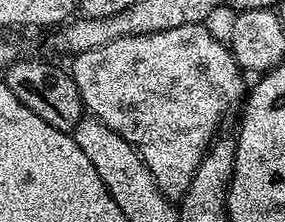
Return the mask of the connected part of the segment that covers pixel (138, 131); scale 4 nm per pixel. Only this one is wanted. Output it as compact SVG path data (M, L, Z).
M182 24L182 28L166 28L166 32L154 32L153 34L143 34L142 36L126 36L114 40L110 44L102 44L102 48L94 48L90 52L82 52L75 55L71 59L70 73L74 84L78 84L78 92L84 101L85 111L91 117L102 120L102 124L106 124L110 128L114 128L114 132L118 132L118 136L122 136L129 142L138 152L138 156L146 164L146 168L150 168L150 176L154 176L154 180L158 184L158 188L164 193L165 198L179 200L184 197L186 188L190 188L190 180L194 176L194 172L198 168L198 164L202 164L202 156L208 147L212 145L217 137L220 125L224 122L224 117L231 112L232 109L239 107L246 98L246 85L244 86L245 71L240 69L240 65L234 60L231 49L227 45L224 46L208 31L209 27L204 24Z

